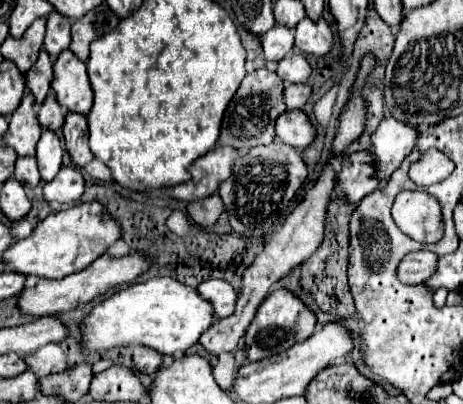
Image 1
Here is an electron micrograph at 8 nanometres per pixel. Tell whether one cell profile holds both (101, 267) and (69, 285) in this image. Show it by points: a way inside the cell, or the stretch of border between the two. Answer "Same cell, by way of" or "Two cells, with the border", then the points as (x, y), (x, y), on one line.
Same cell, by way of (85, 275)

